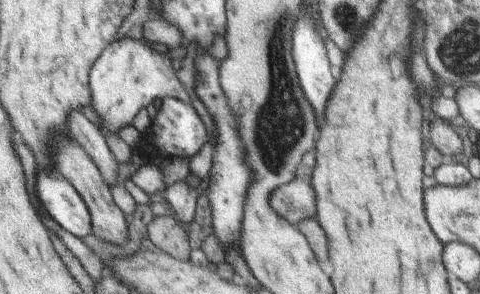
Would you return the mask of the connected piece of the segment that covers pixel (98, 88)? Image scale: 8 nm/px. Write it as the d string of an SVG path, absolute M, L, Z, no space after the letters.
M123 38L107 45L108 53L104 53L104 57L100 57L100 61L96 61L96 69L92 69L92 81L87 81L87 85L92 85L92 105L90 107L98 117L98 125L94 125L94 127L98 129L98 133L104 137L105 141L106 135L116 134L124 125L131 125L134 115L149 103L157 104L164 98L176 98L191 105L190 95L186 94L184 87L178 82L170 60L163 57L161 53L148 49L144 43L146 42L142 39L132 41Z

